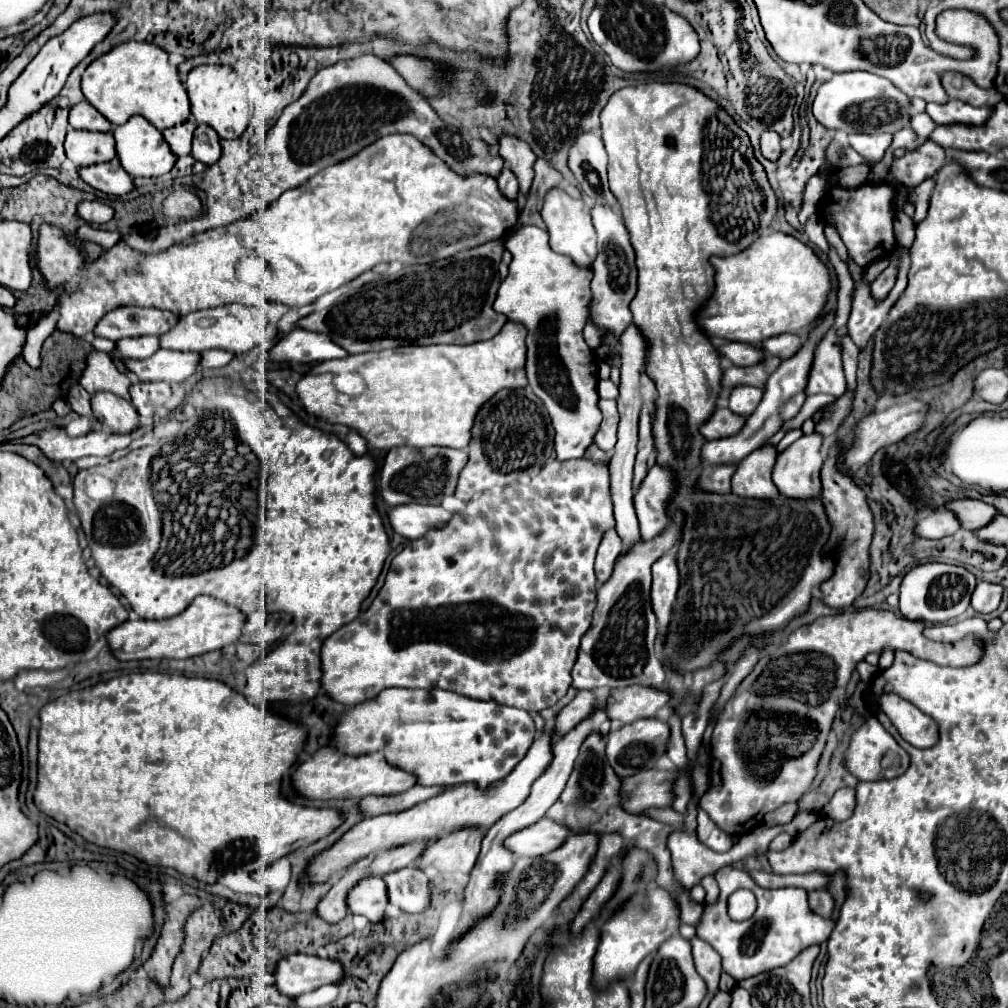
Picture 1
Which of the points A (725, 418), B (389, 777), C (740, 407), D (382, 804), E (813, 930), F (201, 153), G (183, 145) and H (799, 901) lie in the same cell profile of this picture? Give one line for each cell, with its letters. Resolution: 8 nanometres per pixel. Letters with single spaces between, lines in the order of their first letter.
A
B
C
D
E H
F
G

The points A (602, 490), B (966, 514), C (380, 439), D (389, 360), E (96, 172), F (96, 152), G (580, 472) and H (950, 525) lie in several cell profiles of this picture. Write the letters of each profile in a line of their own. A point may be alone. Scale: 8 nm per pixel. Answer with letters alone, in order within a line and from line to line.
A G
B
C D
E
F
H

